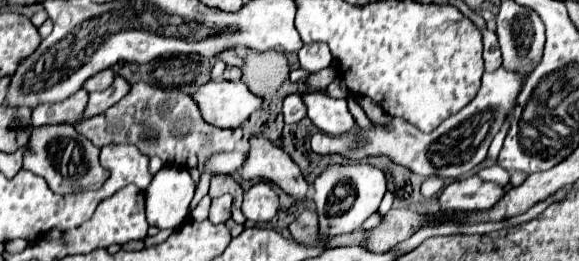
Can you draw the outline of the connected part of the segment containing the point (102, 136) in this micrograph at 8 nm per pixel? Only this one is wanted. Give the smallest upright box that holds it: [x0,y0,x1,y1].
[33,81,241,169]

